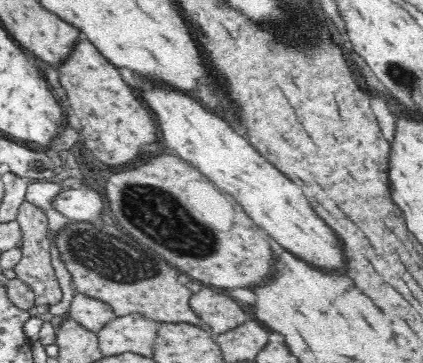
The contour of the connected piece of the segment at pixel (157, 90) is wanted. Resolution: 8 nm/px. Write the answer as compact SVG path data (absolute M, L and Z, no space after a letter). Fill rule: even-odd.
M152 86L142 90L142 98L154 112L152 116L156 116L156 124L172 152L188 160L196 170L222 188L240 204L247 216L280 242L280 246L314 266L337 269L343 266L338 238L334 238L334 232L330 232L326 223L313 212L302 190L262 158L252 145L232 130L226 120L218 118L198 100L180 90Z

